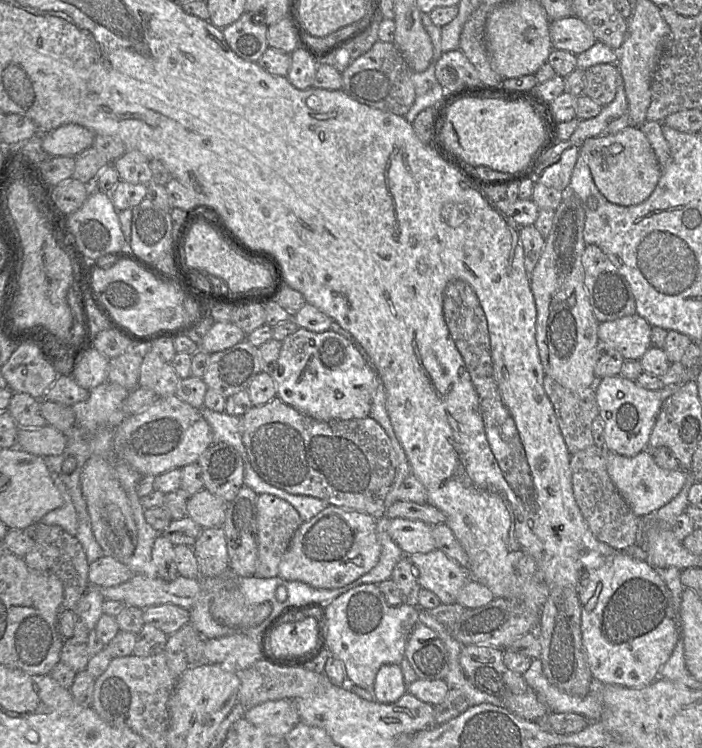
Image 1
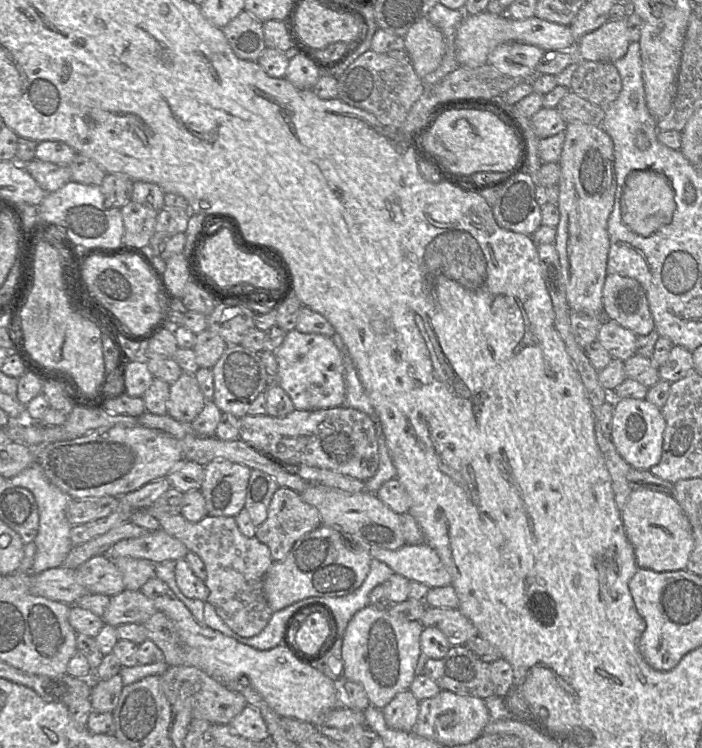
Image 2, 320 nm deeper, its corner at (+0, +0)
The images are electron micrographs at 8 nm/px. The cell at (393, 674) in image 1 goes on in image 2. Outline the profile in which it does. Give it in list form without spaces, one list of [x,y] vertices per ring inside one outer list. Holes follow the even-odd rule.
[[[409,689],[398,693],[381,710],[386,725],[394,730],[413,732],[419,714],[419,703]]]

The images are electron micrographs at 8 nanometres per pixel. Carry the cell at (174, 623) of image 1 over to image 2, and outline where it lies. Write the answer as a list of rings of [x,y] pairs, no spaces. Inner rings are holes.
[[[124,589],[110,597],[109,605],[101,618],[113,627],[125,623],[143,624],[156,611],[153,601],[141,591]]]

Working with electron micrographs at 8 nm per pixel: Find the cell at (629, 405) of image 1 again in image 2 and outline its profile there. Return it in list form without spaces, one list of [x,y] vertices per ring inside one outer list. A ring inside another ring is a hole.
[[[624,398],[614,402],[611,441],[618,454],[636,470],[650,470],[661,460],[665,419],[661,409],[646,399]]]

